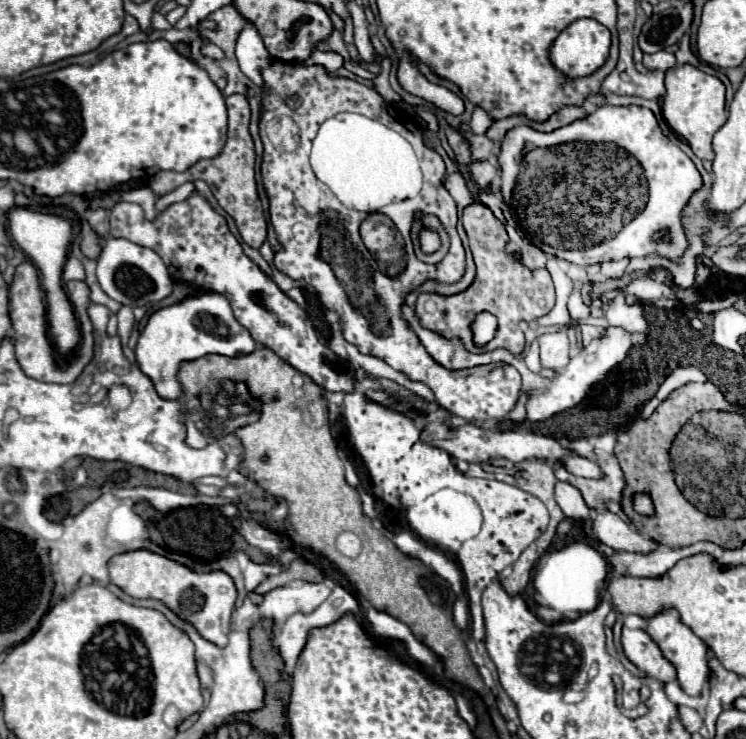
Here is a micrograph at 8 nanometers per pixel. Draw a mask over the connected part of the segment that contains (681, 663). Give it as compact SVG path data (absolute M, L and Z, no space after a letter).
M664 610L660 614L656 614L654 618L648 620L648 630L650 638L660 646L662 654L666 660L670 660L678 672L678 682L682 686L682 690L688 694L688 696L700 696L702 692L702 686L712 678L712 670L708 666L708 648L706 644L702 642L702 638L698 638L690 628L686 628L682 622L680 622L680 616L678 612L674 610Z

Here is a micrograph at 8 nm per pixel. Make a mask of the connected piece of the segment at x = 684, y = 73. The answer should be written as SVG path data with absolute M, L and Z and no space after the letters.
M674 66L665 74L666 93L662 100L662 114L670 128L682 136L694 152L702 152L702 160L712 160L712 138L726 122L726 86L712 74L704 74L696 66Z

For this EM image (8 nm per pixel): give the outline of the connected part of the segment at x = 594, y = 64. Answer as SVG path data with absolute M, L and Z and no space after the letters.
M580 18L558 34L554 44L550 46L550 60L554 68L566 78L584 78L596 72L608 60L608 52L610 52L610 30L592 18Z

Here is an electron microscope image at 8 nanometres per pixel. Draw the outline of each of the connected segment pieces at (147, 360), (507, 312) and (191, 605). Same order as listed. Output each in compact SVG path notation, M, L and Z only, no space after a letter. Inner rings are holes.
M200 292L178 304L166 306L148 318L136 344L136 360L138 368L154 382L156 392L162 398L172 400L182 394L182 386L176 378L182 360L194 360L204 354L240 356L250 354L254 348L256 342L252 340L250 332L238 324L228 300L216 292Z
M470 204L462 210L462 226L468 234L468 244L476 264L476 278L474 282L458 294L442 296L442 294L420 294L416 300L416 316L420 318L424 328L430 328L450 340L460 340L470 352L484 352L494 348L506 348L512 354L522 354L524 350L524 334L518 328L520 320L536 320L548 314L554 306L554 284L550 272L542 270L528 270L514 262L506 254L508 232L504 224L492 214L486 204ZM478 312L490 312L498 318L496 336L486 346L476 346L472 336L472 322Z
M132 550L110 558L108 562L110 578L132 598L158 598L168 608L172 608L180 618L192 622L196 630L210 642L226 646L230 632L230 614L234 610L238 592L234 580L222 572L194 572L188 566L160 556L152 550Z

